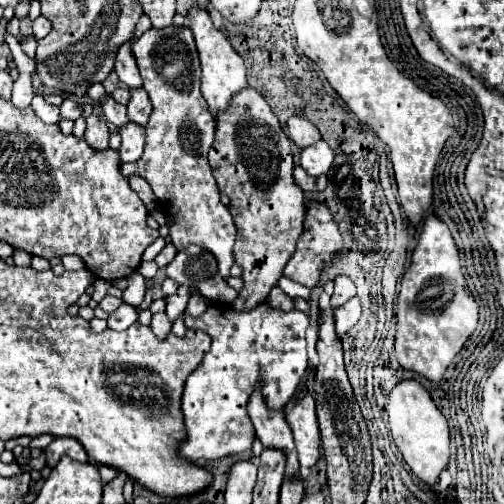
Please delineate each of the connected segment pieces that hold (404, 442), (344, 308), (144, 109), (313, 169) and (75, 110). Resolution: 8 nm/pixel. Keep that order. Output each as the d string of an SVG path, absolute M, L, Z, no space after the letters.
M401 380L389 394L387 414L393 442L397 444L413 474L425 484L435 484L441 470L449 462L449 426L441 410L435 406L431 394L417 380Z
M349 298L345 304L341 304L335 310L335 324L337 324L337 336L343 336L361 316L361 302L359 298Z
M131 88L131 100L127 104L127 112L131 122L137 122L141 126L147 124L151 114L151 100L143 88Z
M319 140L317 144L313 144L301 152L301 166L311 176L327 174L331 168L331 162L333 162L333 150L327 146L325 140Z
M69 98L63 100L63 104L61 104L61 118L77 120L77 118L81 118L81 114L83 114L83 106L79 102L69 100Z

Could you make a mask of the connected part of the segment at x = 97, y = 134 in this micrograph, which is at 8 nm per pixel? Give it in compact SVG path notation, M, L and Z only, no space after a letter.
M95 114L87 116L87 130L85 130L85 140L91 148L95 150L105 150L109 148L109 128L103 120L99 120Z

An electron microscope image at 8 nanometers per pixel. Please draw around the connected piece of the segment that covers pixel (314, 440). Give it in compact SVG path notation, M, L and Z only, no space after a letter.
M311 394L303 396L291 412L287 412L287 422L295 436L295 446L299 454L301 468L311 468L319 460L319 446L321 446L321 434L315 414L315 400Z

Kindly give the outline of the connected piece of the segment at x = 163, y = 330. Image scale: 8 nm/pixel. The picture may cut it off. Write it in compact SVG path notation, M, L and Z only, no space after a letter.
M161 312L161 314L153 314L151 328L153 328L153 332L155 332L157 338L165 338L165 336L171 332L171 326L173 326L173 322L167 318L165 312Z

